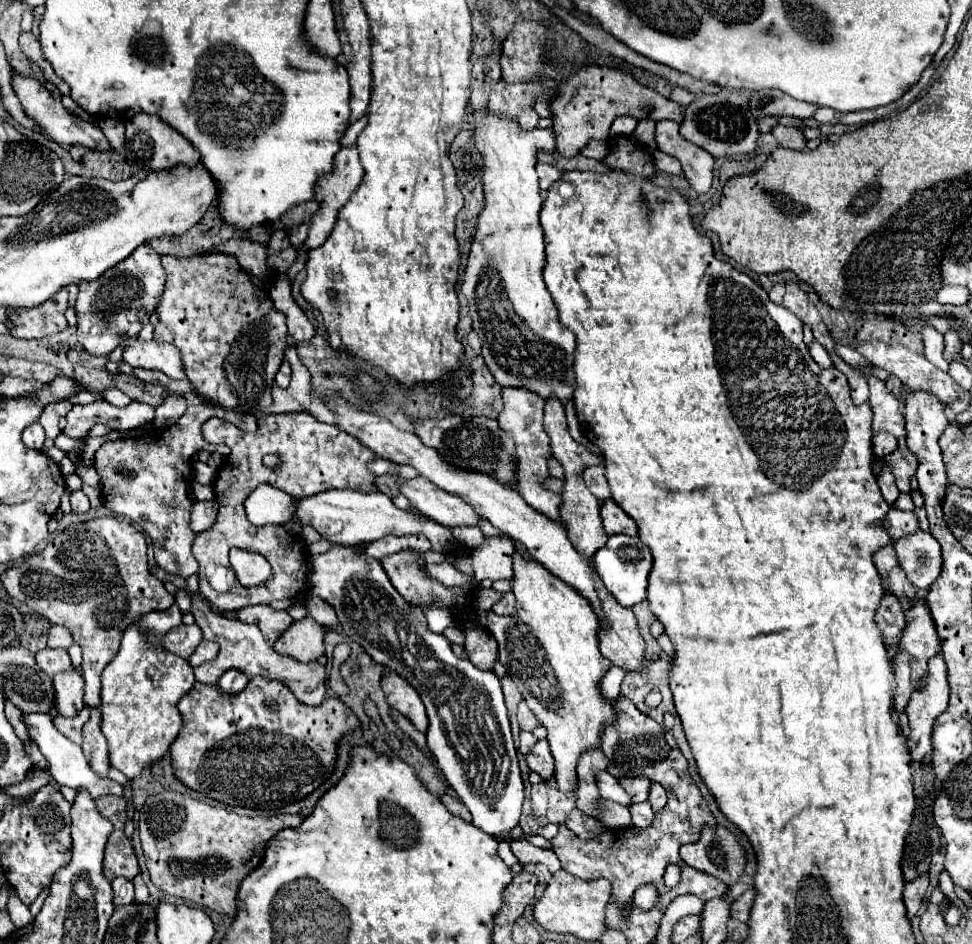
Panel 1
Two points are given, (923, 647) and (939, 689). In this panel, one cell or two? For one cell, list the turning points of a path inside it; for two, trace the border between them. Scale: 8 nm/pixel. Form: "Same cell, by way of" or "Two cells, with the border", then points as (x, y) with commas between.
Two cells, with the border (914, 689), (920, 688), (920, 679), (923, 679), (923, 676), (926, 676), (927, 662), (929, 661), (929, 658), (936, 656), (936, 653), (940, 653)

